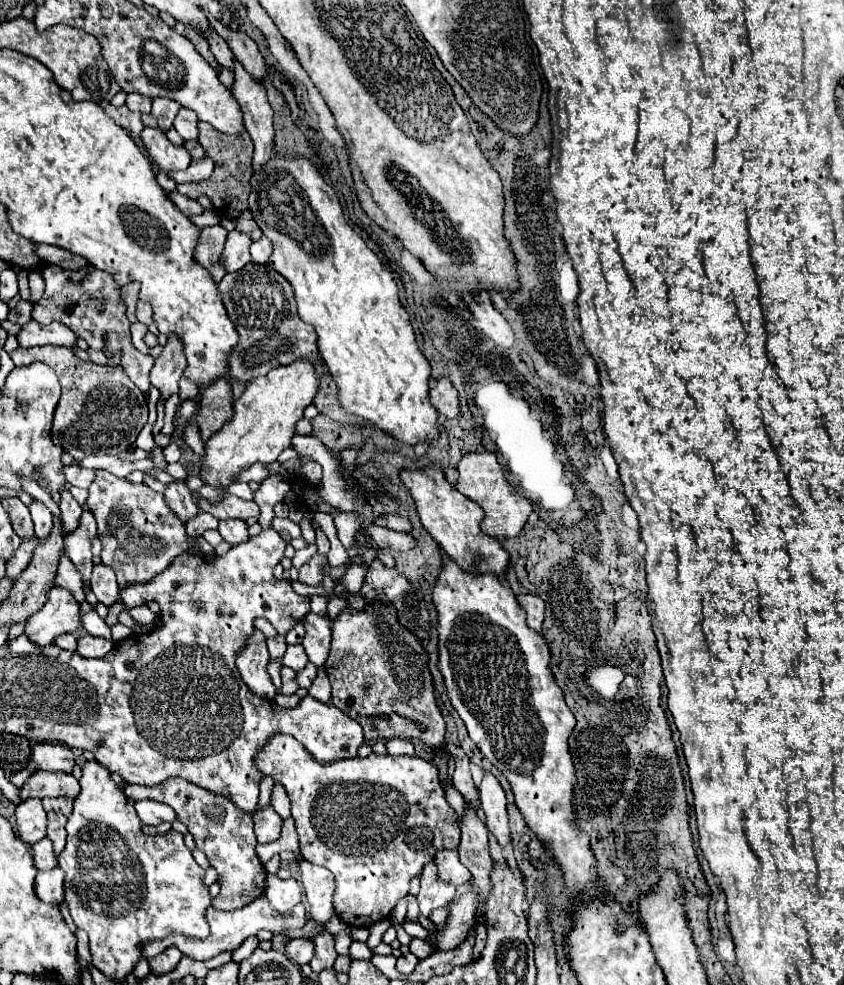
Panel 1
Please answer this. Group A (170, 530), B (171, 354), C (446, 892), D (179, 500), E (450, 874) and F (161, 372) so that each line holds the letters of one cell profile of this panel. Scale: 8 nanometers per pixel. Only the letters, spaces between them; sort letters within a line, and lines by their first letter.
A
B F
C
D
E

